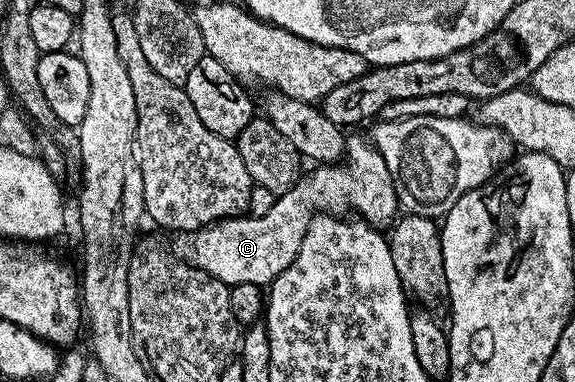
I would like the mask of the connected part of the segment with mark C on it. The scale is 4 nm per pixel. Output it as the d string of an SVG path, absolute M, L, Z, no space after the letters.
M350 133L346 135L346 149L344 162L339 161L333 165L318 165L313 169L307 170L288 193L277 196L272 205L272 209L263 216L250 215L249 217L235 217L233 219L219 219L216 223L209 223L198 231L180 231L173 236L173 254L191 263L193 267L198 267L212 277L224 281L226 286L231 288L236 285L251 283L257 287L265 288L274 282L288 265L300 253L302 238L306 235L306 230L310 220L319 213L342 213L345 207L351 207L354 211L359 211L361 218L375 229L393 228L400 215L400 200L398 188L394 186L394 179L388 173L388 165L384 157L374 147L369 138L361 139L360 136Z

